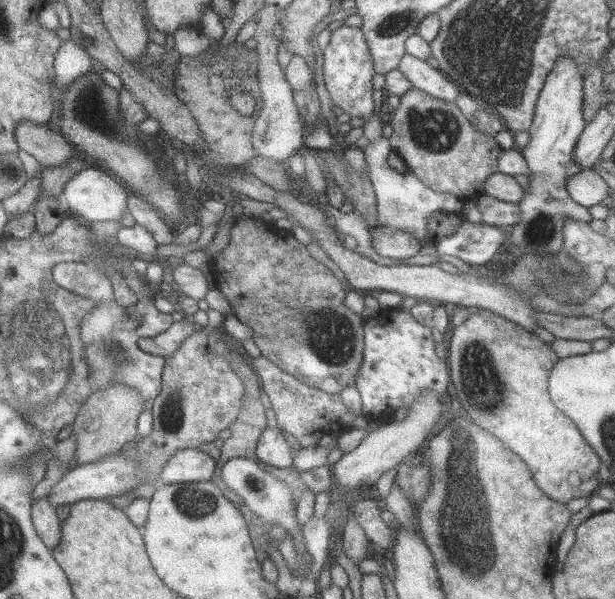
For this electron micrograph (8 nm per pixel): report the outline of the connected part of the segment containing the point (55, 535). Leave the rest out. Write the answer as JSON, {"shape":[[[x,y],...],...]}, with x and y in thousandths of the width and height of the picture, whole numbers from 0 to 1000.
{"shape":[[[76,830],[60,833],[52,843],[57,886],[81,917],[86,917],[99,903],[101,895],[101,870],[96,868],[89,850]]]}

